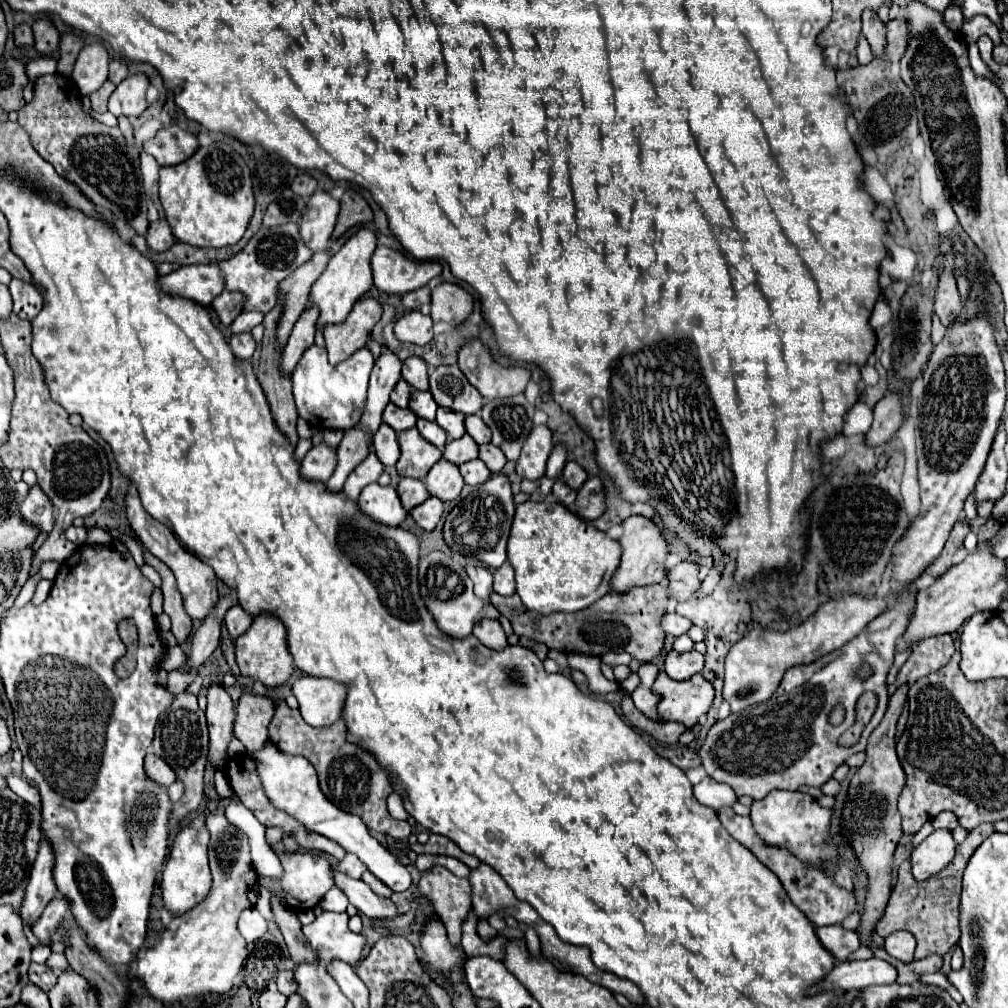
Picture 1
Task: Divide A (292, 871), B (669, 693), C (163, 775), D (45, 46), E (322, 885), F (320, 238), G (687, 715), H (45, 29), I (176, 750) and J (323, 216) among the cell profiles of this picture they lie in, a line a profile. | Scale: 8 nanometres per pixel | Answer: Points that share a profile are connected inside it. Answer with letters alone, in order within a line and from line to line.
A E
B G
C
D H
F J
I

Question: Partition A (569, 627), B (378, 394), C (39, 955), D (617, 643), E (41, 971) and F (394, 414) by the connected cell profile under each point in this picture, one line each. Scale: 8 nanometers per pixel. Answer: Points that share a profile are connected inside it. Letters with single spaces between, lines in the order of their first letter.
A D
B
C
E
F

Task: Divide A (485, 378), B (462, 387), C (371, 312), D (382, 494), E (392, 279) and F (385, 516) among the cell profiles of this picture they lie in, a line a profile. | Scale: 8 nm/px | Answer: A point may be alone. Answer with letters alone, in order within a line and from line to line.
A
B
C
D F
E

